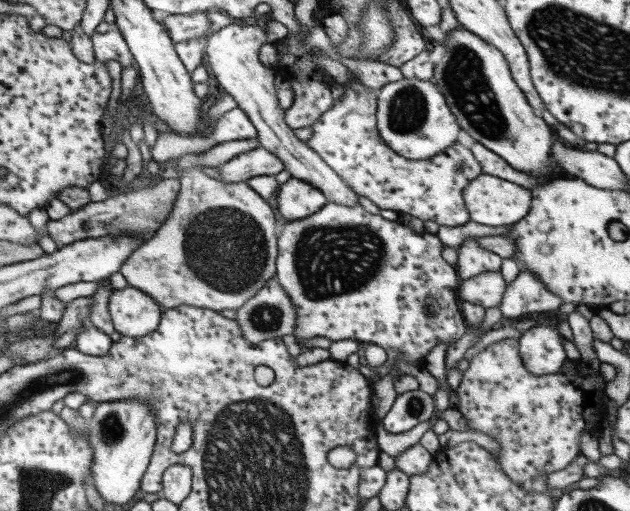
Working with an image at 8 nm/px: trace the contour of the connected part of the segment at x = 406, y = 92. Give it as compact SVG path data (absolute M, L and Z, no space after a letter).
M416 78L389 82L378 91L377 122L381 137L399 155L408 160L428 160L453 147L459 133L452 107L444 92L430 80Z

